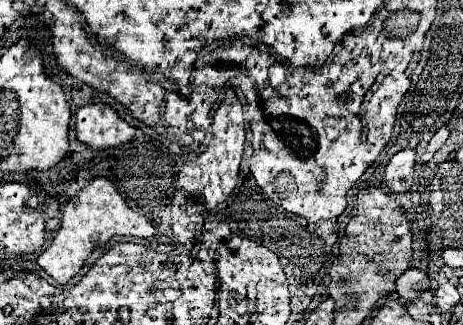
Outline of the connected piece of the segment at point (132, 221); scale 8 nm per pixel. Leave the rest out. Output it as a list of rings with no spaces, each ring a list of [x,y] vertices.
[[[94,178],[74,200],[68,202],[62,216],[62,228],[58,230],[52,244],[38,258],[38,266],[58,284],[66,284],[82,270],[94,246],[104,246],[114,236],[152,238],[154,234],[156,228],[124,202],[124,198],[118,194],[116,186],[108,178]]]

